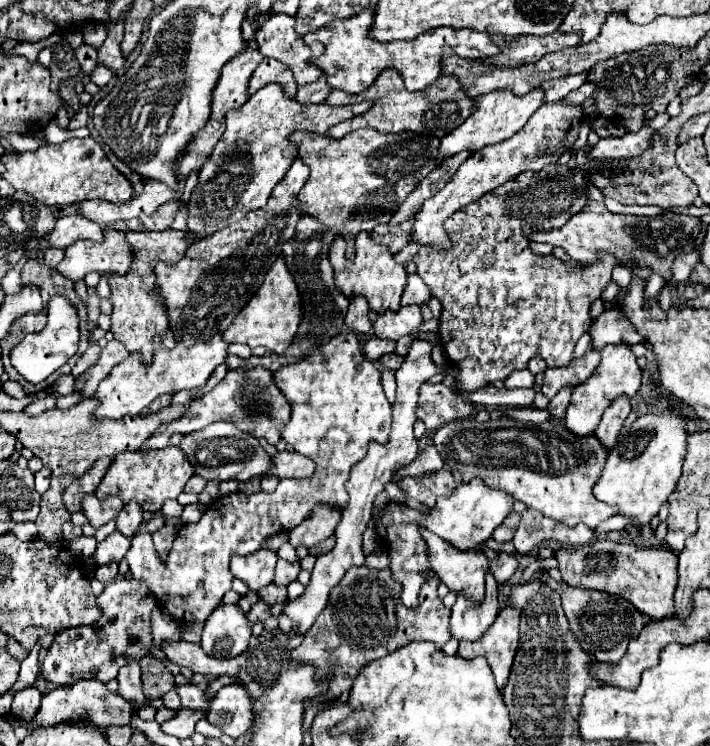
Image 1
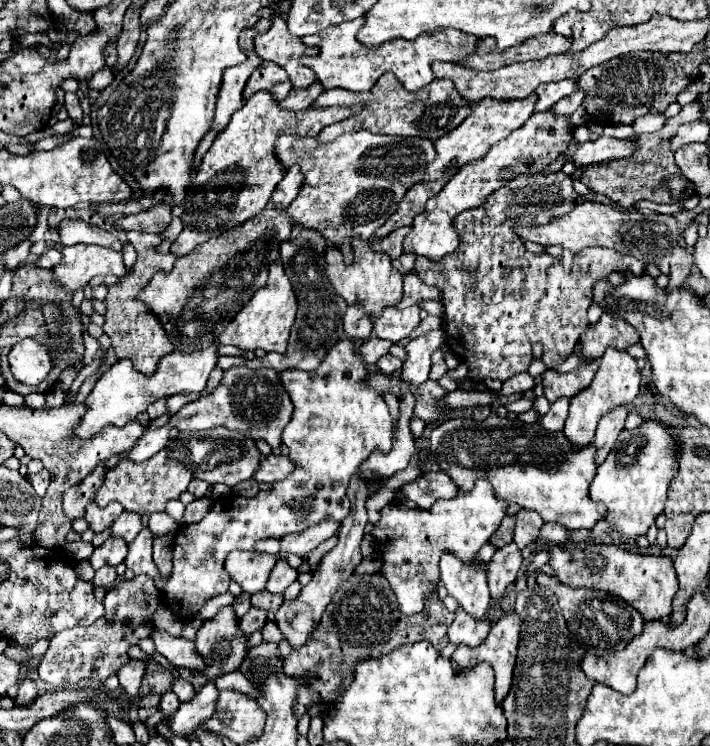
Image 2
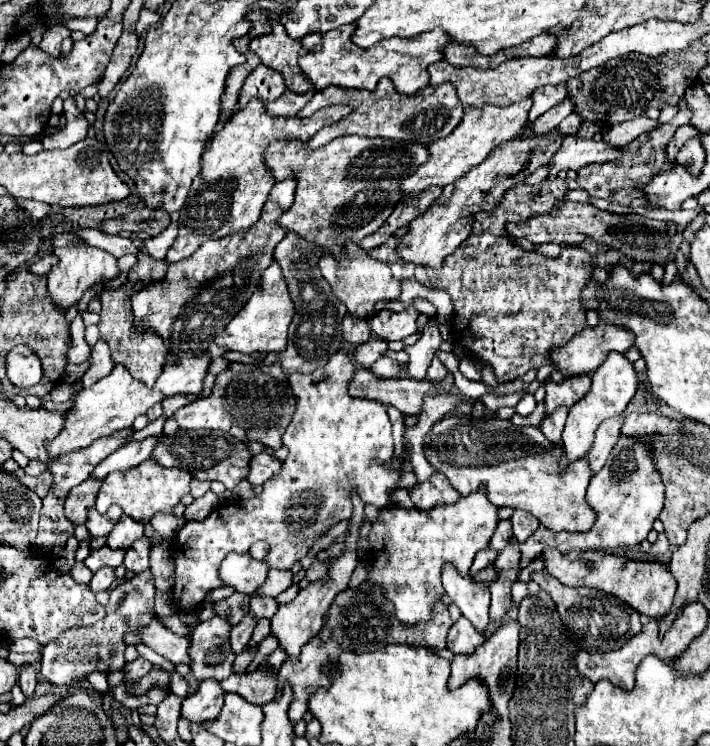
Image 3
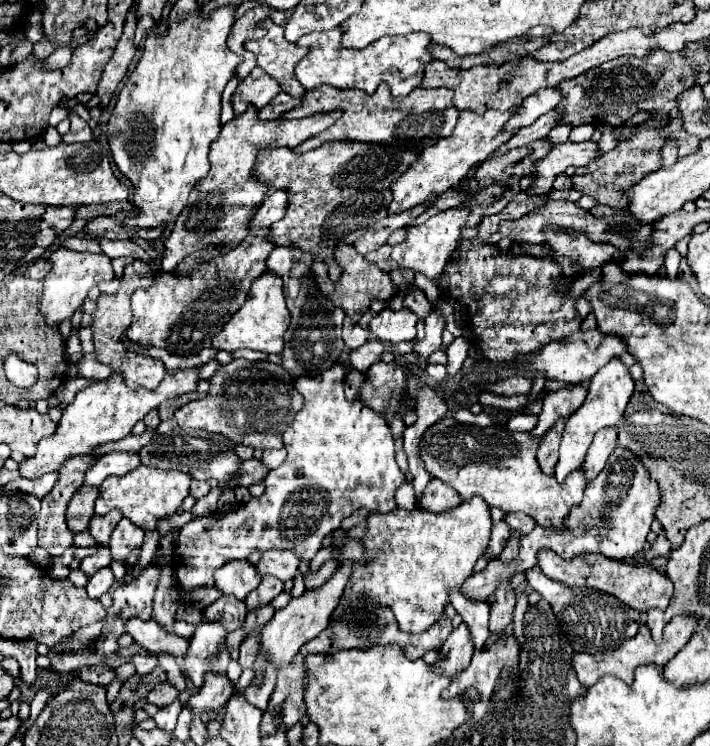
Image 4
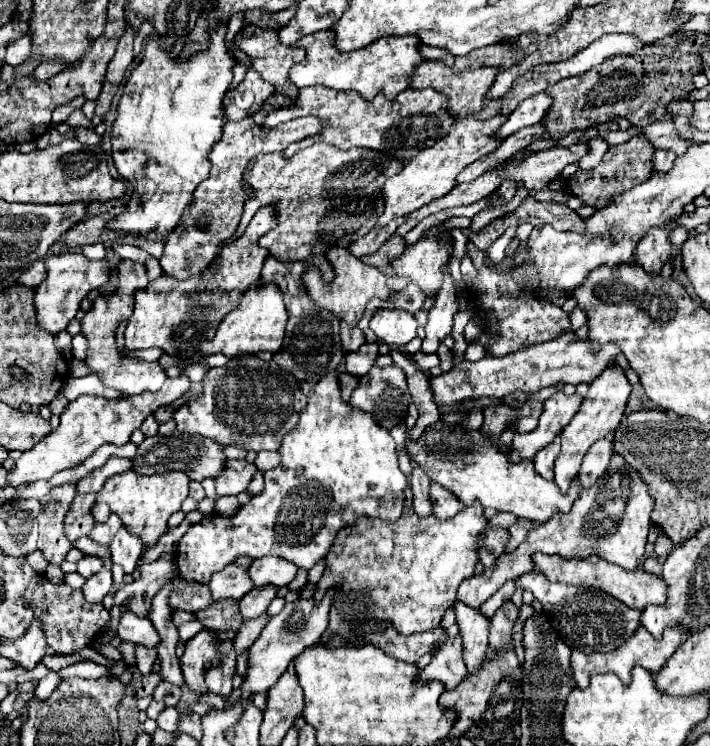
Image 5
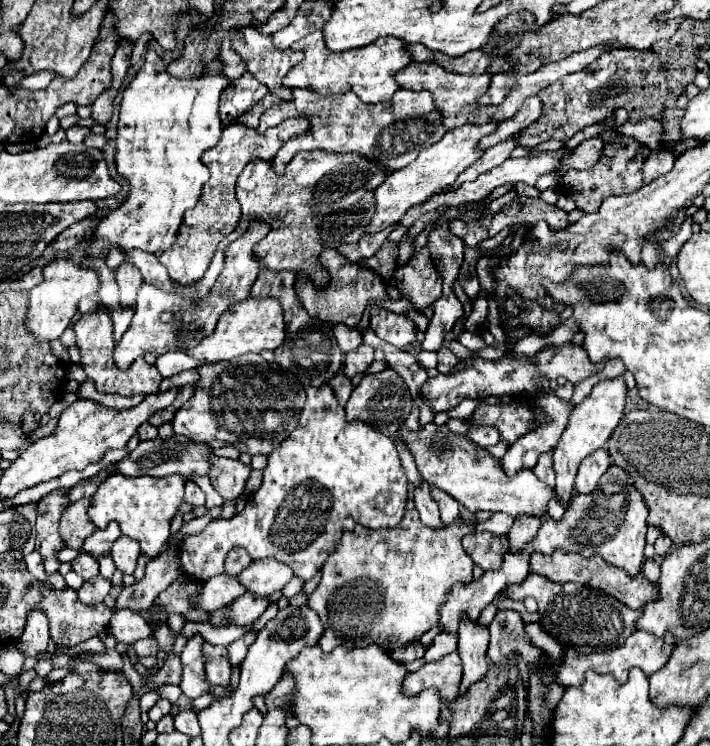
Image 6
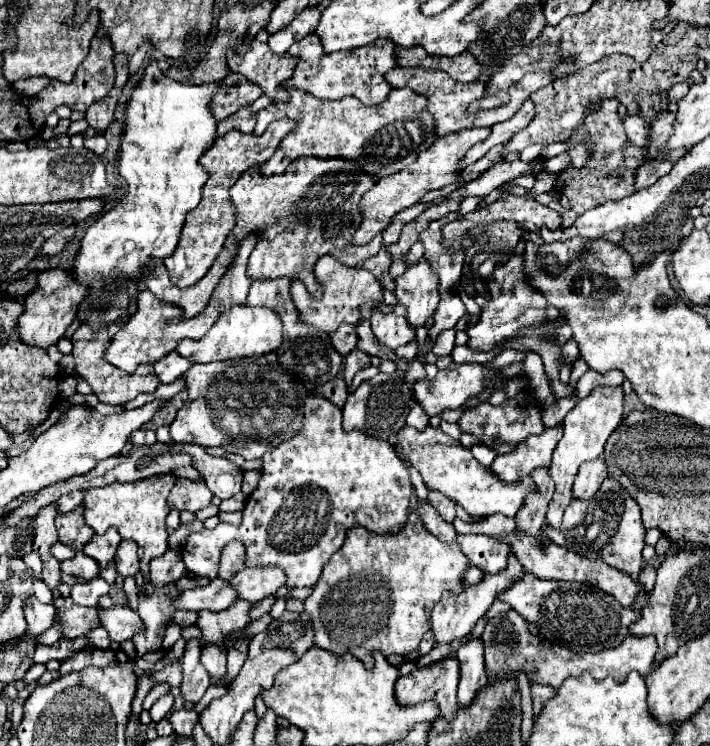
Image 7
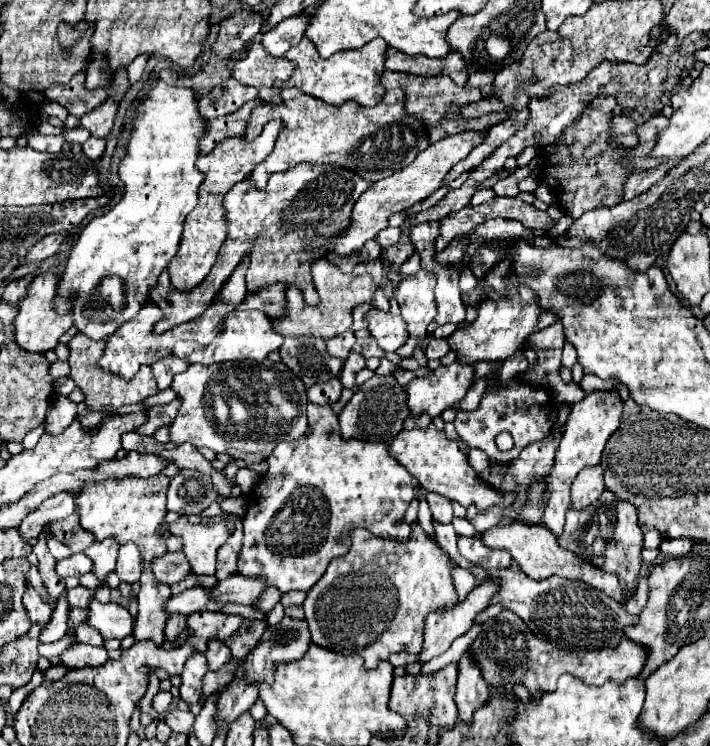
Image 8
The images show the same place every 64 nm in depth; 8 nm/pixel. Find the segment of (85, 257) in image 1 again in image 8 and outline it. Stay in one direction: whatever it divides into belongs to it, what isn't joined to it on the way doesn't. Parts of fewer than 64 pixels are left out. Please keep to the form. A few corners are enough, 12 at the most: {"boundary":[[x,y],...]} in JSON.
{"boundary":[[36,274],[14,318],[28,352],[58,346],[72,314],[56,310],[60,278]]}

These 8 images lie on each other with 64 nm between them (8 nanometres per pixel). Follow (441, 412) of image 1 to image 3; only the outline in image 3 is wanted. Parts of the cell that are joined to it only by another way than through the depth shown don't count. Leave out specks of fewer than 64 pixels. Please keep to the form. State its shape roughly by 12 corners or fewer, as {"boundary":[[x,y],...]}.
{"boundary":[[358,368],[352,396],[394,404],[420,416],[424,394],[436,394],[430,380],[376,376]]}

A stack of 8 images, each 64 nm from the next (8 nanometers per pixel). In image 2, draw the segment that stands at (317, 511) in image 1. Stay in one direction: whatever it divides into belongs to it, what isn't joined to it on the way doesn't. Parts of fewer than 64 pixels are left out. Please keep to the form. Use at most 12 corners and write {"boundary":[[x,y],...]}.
{"boundary":[[324,518],[300,534],[284,536],[280,554],[306,556],[338,532],[340,522]]}

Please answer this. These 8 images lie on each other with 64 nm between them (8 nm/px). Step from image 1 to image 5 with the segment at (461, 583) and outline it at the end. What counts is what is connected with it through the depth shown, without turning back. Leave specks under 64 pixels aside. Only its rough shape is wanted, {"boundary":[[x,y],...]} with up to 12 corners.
{"boundary":[[456,602],[468,672],[480,668],[488,650],[490,618]]}

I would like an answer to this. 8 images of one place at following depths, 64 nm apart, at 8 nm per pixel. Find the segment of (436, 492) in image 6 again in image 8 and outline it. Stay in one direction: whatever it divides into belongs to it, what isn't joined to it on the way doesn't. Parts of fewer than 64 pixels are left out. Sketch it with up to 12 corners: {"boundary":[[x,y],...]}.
{"boundary":[[426,494],[432,518],[442,524],[454,518],[452,504],[440,494]]}

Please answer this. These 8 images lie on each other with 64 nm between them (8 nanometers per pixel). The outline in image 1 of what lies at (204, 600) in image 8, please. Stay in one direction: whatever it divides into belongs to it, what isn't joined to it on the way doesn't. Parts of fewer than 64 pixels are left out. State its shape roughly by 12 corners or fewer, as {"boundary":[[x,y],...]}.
{"boundary":[[260,548],[234,556],[230,570],[250,590],[274,580],[278,554]]}

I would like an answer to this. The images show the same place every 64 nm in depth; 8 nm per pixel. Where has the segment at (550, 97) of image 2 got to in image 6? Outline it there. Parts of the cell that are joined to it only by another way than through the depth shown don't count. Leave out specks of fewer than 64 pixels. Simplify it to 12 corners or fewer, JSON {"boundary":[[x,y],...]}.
{"boundary":[[530,98],[512,118],[480,144],[490,148],[528,128],[542,114],[540,98]]}

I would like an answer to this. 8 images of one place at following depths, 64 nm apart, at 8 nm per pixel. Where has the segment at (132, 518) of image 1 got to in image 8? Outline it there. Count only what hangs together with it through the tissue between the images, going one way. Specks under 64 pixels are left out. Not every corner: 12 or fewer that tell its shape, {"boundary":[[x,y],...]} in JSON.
{"boundary":[[136,544],[118,550],[116,574],[122,582],[140,580],[142,560]]}

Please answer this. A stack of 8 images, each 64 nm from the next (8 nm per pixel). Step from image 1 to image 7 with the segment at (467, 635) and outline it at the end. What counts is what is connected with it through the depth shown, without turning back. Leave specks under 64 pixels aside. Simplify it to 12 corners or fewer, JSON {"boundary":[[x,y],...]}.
{"boundary":[[444,658],[400,676],[400,704],[436,700],[440,714],[456,714],[460,662]]}

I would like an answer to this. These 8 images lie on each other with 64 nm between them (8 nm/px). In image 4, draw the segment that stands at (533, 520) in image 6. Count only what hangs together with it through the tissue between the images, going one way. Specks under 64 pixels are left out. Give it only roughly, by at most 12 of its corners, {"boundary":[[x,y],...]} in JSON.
{"boundary":[[518,532],[512,538],[498,556],[502,562],[510,562],[518,556]]}

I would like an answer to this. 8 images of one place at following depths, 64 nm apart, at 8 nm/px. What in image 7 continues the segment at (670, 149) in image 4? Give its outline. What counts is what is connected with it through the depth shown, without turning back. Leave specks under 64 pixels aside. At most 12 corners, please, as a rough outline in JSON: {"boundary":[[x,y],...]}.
{"boundary":[[646,160],[636,172],[636,188],[652,186],[672,170],[672,162]]}

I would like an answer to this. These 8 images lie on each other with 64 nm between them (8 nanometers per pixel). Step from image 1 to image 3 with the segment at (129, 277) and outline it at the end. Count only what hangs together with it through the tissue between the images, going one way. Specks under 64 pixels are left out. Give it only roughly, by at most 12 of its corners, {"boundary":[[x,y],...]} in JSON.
{"boundary":[[136,284],[102,292],[100,338],[112,362],[152,386],[168,348],[138,330],[130,296]]}

